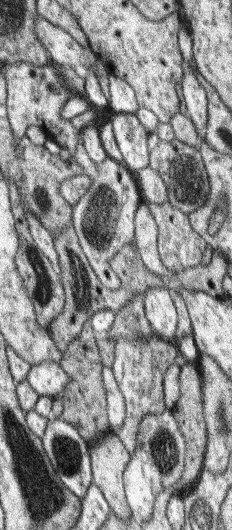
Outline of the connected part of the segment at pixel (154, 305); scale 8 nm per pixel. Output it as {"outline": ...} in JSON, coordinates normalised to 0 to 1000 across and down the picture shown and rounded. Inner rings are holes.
{"outline":[[[707,542],[629,547],[621,579],[664,628],[707,642],[746,643],[763,626],[767,596],[733,547]]]}

